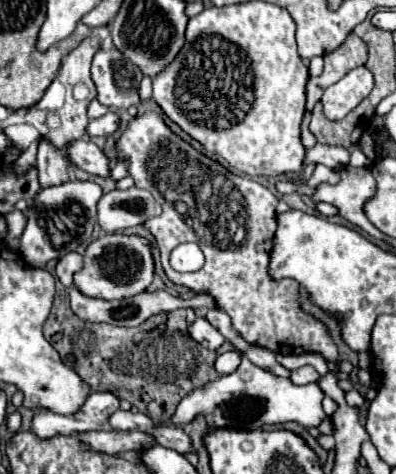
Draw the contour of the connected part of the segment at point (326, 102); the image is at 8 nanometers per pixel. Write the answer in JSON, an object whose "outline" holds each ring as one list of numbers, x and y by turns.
{"outline":[[367,67,351,69,341,81,331,85,321,103,325,117,331,121,343,119,349,111,353,111,373,89,373,75]]}

